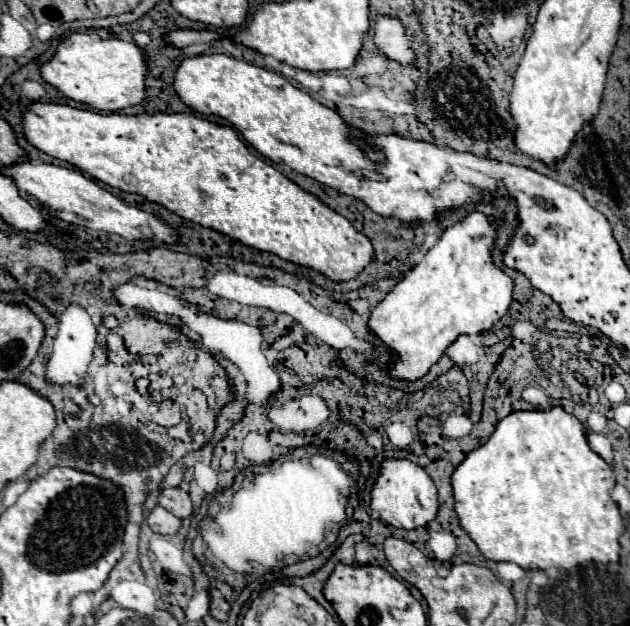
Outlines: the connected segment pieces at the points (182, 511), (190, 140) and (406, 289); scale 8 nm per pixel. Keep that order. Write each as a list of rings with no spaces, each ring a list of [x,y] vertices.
[[[160,489],[158,505],[168,509],[172,515],[176,515],[180,519],[184,519],[192,513],[190,497],[188,497],[188,493],[184,493],[180,489]]]
[[[32,103],[24,113],[24,135],[40,151],[62,159],[86,175],[126,193],[138,193],[176,215],[224,233],[258,251],[268,251],[280,259],[310,267],[330,281],[356,279],[364,267],[374,263],[372,241],[360,233],[346,217],[324,205],[316,195],[304,191],[284,173],[250,153],[236,129],[212,123],[192,113],[98,113],[58,103]]]
[[[478,211],[466,215],[460,223],[448,227],[440,241],[428,251],[428,255],[392,287],[384,301],[374,307],[368,319],[368,329],[376,339],[390,347],[394,355],[394,359],[386,367],[392,379],[416,381],[424,377],[458,335],[488,331],[508,311],[512,301],[512,279],[492,263],[492,241],[494,225],[488,223],[488,217]]]

